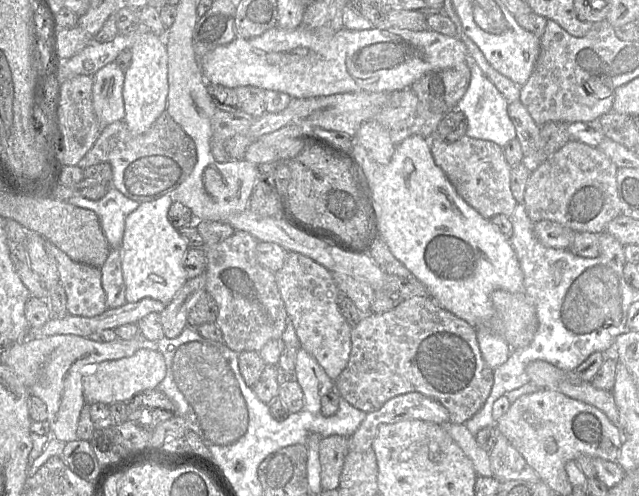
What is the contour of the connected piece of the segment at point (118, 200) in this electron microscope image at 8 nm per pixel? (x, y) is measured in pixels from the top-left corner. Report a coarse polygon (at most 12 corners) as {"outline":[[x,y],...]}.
{"outline":[[113,185],[99,200],[66,202],[98,216],[110,249],[121,247],[126,217],[141,204]]}

